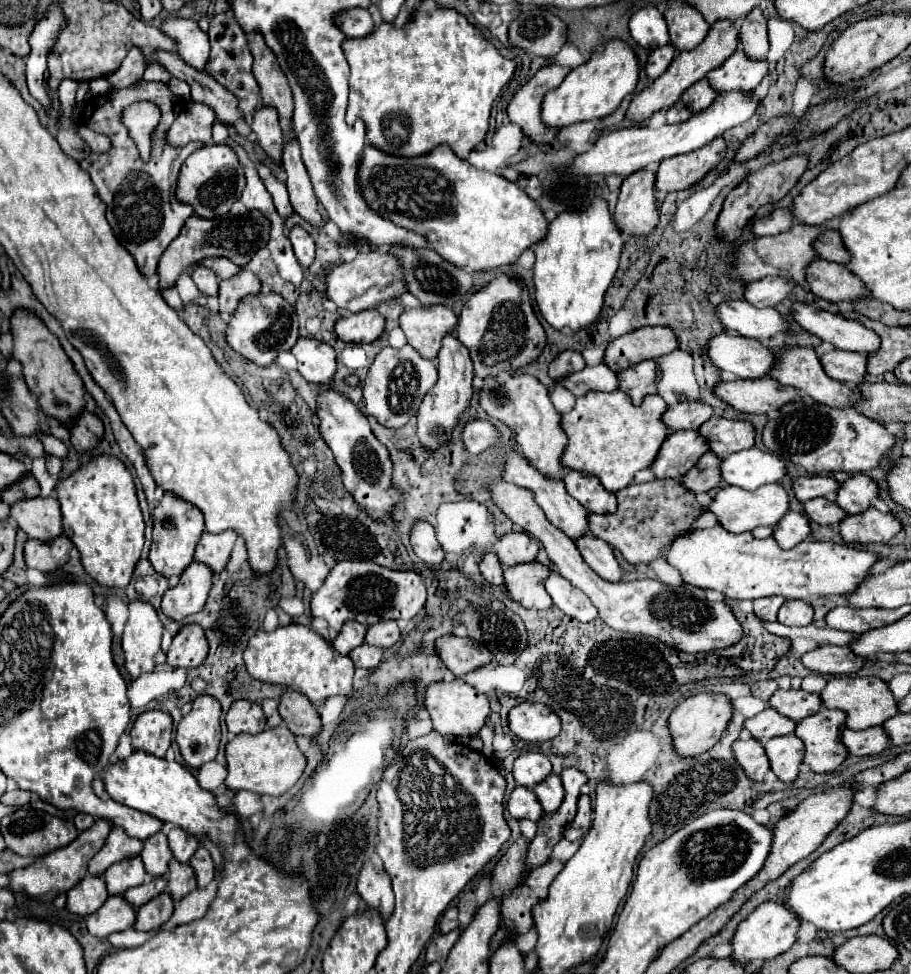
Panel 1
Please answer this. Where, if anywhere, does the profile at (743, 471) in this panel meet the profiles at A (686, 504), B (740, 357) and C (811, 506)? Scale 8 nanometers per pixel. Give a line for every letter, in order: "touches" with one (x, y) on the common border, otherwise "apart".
A: apart
B: apart
C: apart

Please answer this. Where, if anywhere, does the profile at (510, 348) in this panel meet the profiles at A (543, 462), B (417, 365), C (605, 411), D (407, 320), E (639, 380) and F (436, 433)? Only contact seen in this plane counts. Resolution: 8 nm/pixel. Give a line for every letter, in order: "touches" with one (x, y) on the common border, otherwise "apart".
A: touches (491, 376)
B: apart
C: apart
D: touches (456, 325)
E: apart
F: touches (468, 351)

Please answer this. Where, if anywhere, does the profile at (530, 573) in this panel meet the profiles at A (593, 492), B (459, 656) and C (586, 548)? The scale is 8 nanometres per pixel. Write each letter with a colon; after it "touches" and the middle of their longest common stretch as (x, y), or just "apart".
A: apart
B: apart
C: apart

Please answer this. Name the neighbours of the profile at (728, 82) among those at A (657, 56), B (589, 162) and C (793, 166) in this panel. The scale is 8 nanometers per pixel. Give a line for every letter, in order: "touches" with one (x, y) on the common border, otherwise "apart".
A: apart
B: touches (736, 90)
C: apart

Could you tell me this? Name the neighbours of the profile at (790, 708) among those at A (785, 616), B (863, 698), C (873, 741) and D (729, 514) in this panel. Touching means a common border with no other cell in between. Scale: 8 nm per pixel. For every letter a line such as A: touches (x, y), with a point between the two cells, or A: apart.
A: apart
B: touches (821, 700)
C: apart
D: apart

